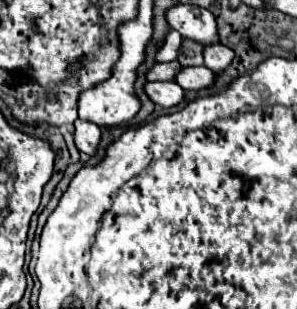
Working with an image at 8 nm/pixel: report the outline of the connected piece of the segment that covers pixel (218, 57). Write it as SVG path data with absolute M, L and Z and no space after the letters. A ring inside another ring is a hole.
M207 45L203 55L205 55L205 65L215 73L225 71L225 67L229 67L229 63L233 63L233 53L225 45Z

